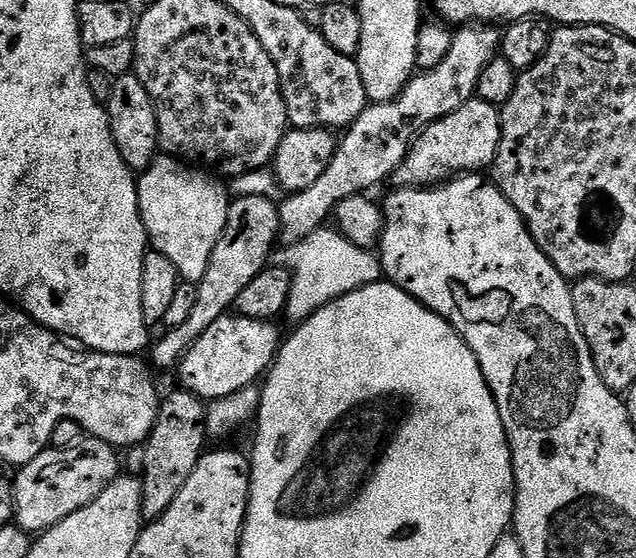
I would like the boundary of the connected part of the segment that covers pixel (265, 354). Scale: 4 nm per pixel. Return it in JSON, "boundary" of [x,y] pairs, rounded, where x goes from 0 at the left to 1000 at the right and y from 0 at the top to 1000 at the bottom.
{"boundary":[[[368,559],[357,561],[285,643],[278,658],[280,690],[321,717],[366,710],[366,703],[401,692],[425,665],[439,631],[442,604],[432,582],[431,575],[392,573]]]}

